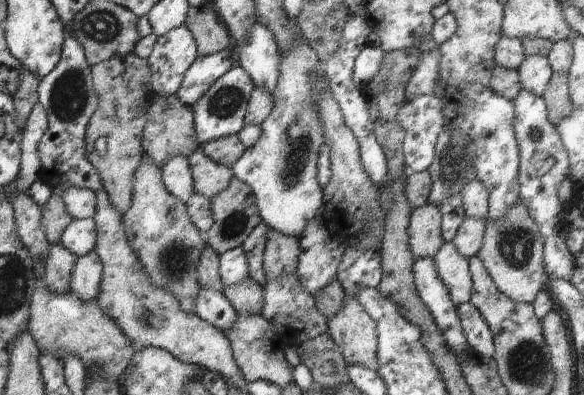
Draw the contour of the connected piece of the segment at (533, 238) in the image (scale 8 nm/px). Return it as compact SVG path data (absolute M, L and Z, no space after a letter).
M520 200L501 219L491 221L487 218L483 243L477 256L497 289L513 301L532 304L536 295L546 288L543 238L538 223Z

